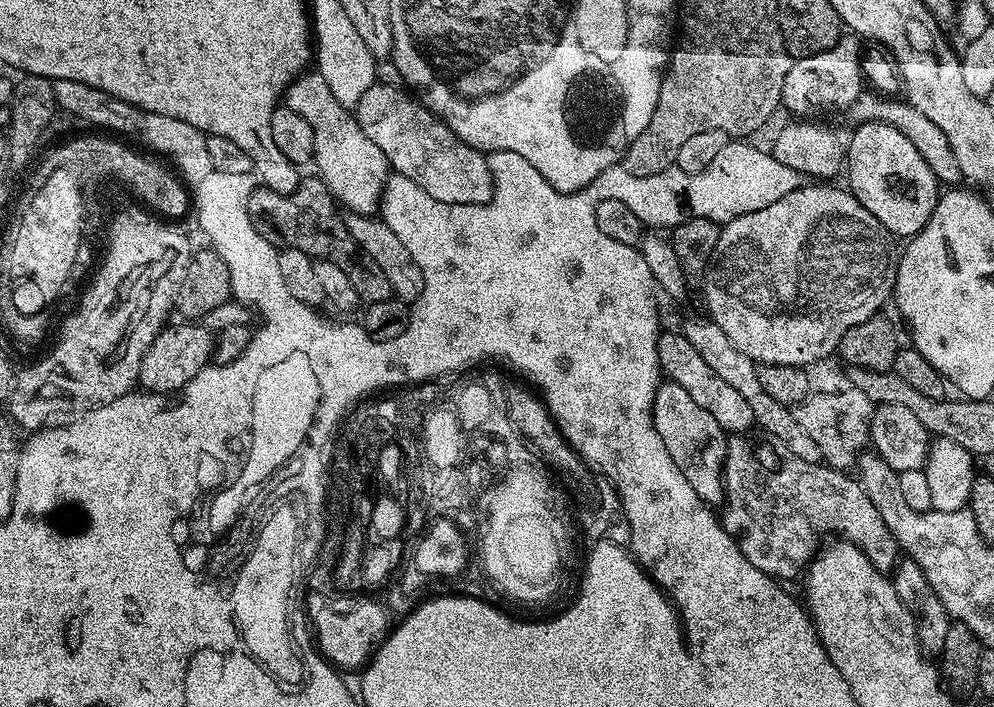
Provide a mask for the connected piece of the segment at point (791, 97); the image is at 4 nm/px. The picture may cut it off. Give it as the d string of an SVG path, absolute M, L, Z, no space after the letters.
M844 34L830 50L793 59L790 74L786 74L786 82L782 82L780 102L783 111L793 112L796 115L793 117L808 118L811 112L846 111L861 99L865 88L861 41L855 35Z

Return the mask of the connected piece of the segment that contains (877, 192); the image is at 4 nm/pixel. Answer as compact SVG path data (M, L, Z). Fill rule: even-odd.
M879 122L861 125L852 141L846 144L847 187L893 237L917 236L936 209L938 181L935 174L926 166L926 158L914 150L914 142L894 126Z

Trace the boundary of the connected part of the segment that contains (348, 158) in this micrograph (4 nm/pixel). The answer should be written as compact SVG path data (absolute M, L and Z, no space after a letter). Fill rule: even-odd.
M318 70L305 71L288 85L282 100L287 108L302 114L302 118L306 118L306 122L310 122L310 130L314 130L312 160L314 165L316 164L317 170L320 171L317 172L319 179L323 180L332 191L333 197L345 209L348 207L349 213L375 213L378 201L382 196L382 189L390 175L388 159L386 154L382 154L382 150L378 150L378 146L374 146L374 142L370 142L370 138L366 138L366 134L360 131L360 123L356 120L355 115L349 109L344 108L342 102L338 102L338 98L334 98L334 94L330 94L330 86L326 86L326 78L322 78L322 74Z

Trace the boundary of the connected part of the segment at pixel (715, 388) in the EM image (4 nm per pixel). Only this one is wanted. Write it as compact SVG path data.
M661 331L658 338L658 358L663 375L671 383L682 386L682 390L686 390L686 394L690 394L690 398L694 398L694 402L698 402L702 410L707 410L714 417L714 422L718 422L718 426L724 428L725 433L748 434L753 431L756 420L749 403L725 379L714 374L714 370L706 364L702 355L698 354L694 346L684 337L683 331Z

